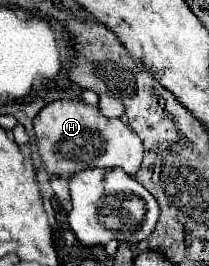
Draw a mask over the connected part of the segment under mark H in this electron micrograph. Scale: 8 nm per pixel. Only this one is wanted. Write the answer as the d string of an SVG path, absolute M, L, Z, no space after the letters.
M57 100L47 104L33 118L35 142L45 170L51 176L67 176L85 168L123 168L133 176L143 160L143 144L139 136L123 122L105 118L97 106L75 100Z

